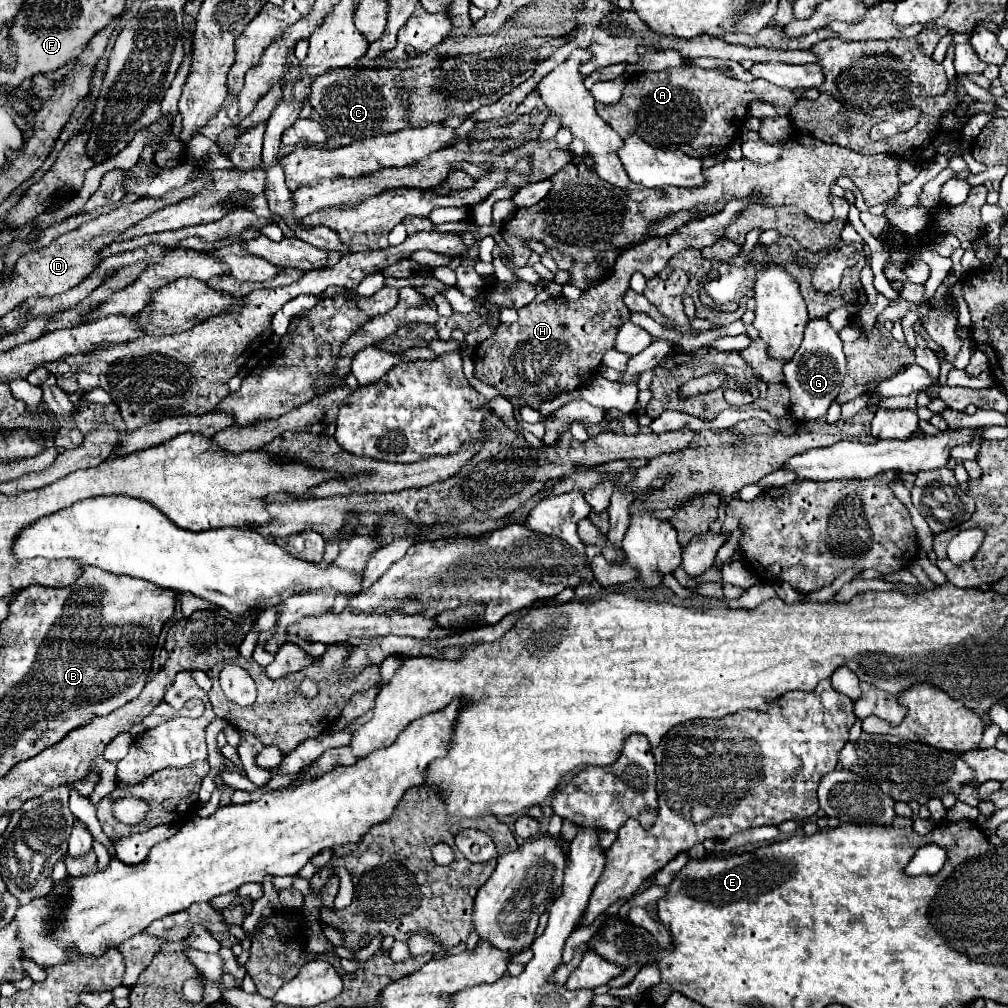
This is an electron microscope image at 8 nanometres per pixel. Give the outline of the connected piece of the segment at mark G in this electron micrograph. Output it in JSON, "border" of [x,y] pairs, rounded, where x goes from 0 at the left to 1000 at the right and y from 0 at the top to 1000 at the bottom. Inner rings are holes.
{"border":[[[809,314],[799,324],[798,335],[791,350],[777,364],[779,380],[785,388],[785,410],[791,416],[813,416],[818,414],[822,402],[830,396],[834,380],[840,372],[840,354],[836,350],[836,339],[830,328],[822,322],[820,314]]]}

